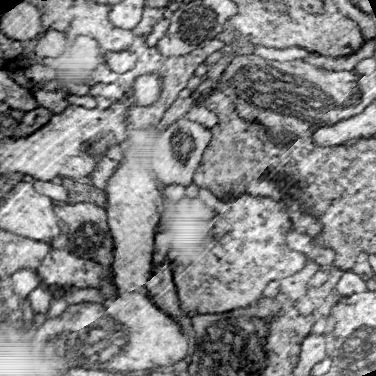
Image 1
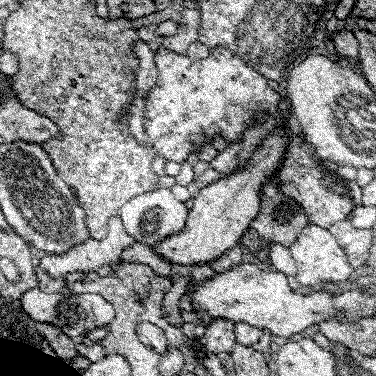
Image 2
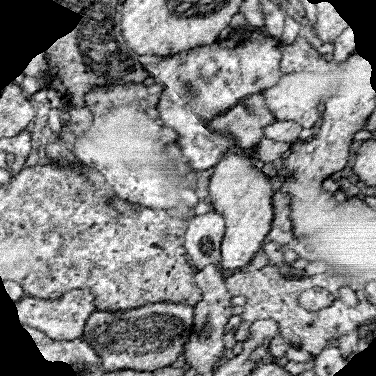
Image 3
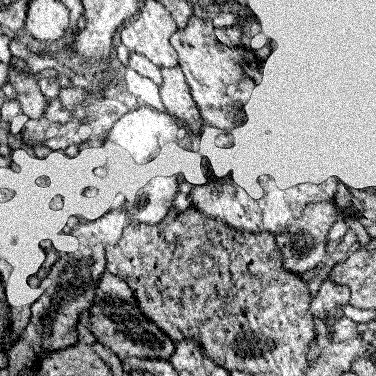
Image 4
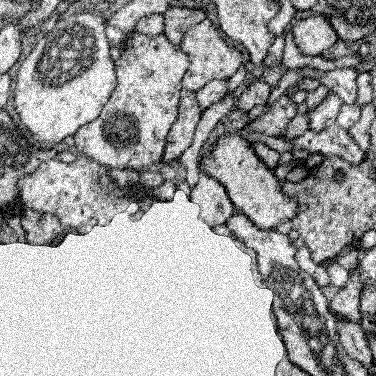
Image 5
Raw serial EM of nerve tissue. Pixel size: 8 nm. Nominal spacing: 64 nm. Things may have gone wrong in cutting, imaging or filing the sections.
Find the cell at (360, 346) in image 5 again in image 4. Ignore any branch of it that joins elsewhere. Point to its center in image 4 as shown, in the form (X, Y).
(19, 314)

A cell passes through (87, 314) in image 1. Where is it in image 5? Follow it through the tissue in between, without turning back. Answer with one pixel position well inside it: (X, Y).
(52, 113)

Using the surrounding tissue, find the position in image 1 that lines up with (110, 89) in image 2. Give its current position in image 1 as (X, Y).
(318, 207)

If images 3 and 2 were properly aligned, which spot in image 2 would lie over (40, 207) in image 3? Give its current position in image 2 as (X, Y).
(97, 51)

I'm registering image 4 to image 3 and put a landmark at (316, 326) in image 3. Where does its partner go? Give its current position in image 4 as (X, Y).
(5, 193)

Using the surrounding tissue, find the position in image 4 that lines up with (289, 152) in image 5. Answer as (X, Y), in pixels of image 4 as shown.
(74, 143)

